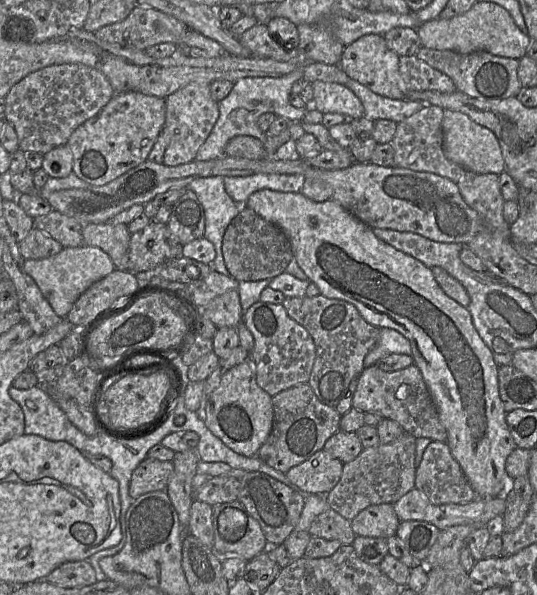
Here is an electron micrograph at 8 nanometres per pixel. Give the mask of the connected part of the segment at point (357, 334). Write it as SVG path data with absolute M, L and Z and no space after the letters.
M322 294L285 297L282 305L289 317L308 331L315 344L316 357L307 384L322 403L335 408L347 394L352 380L364 370L364 358L378 344L380 328L369 324L353 304Z

